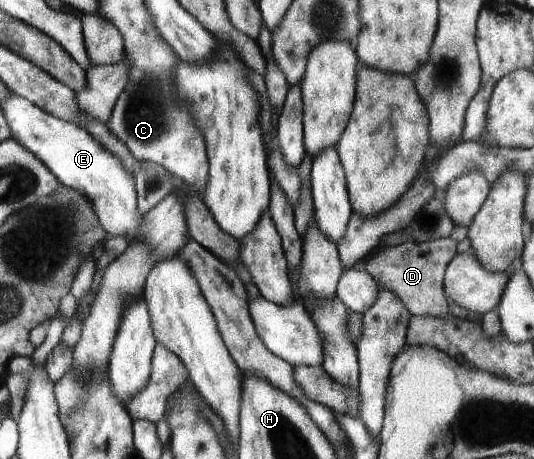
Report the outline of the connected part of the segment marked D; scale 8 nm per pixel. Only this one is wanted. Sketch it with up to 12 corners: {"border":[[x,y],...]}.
{"border":[[449,236],[385,247],[363,266],[411,315],[452,315]]}

